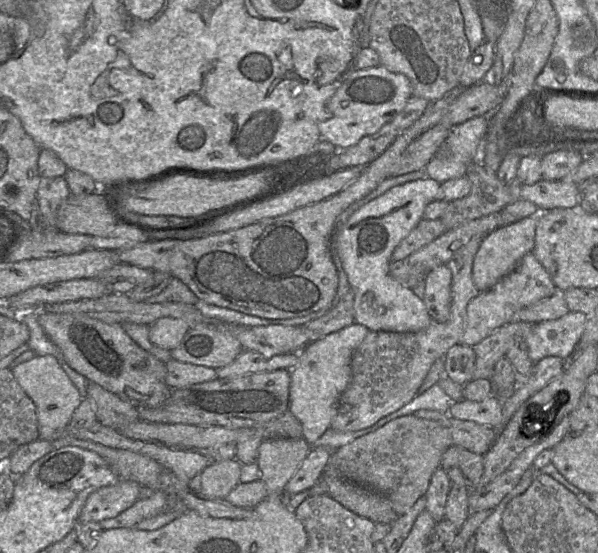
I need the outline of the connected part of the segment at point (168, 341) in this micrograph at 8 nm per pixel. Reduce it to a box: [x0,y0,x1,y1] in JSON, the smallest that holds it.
[149,317,191,351]

